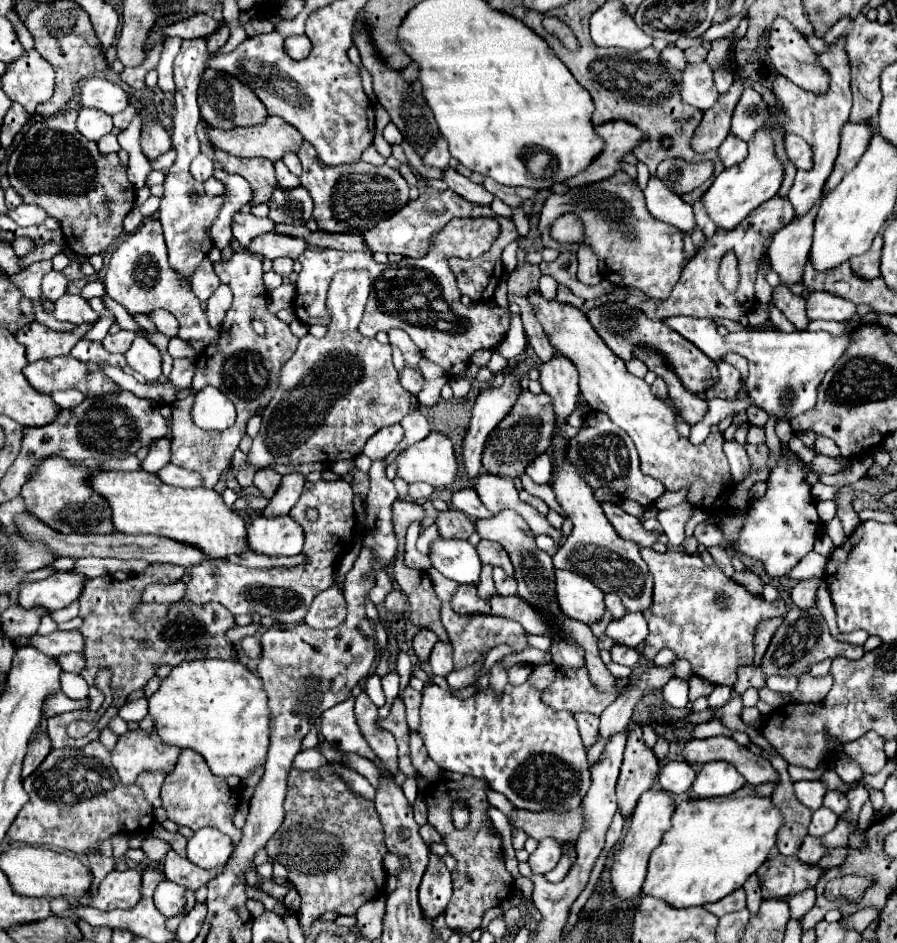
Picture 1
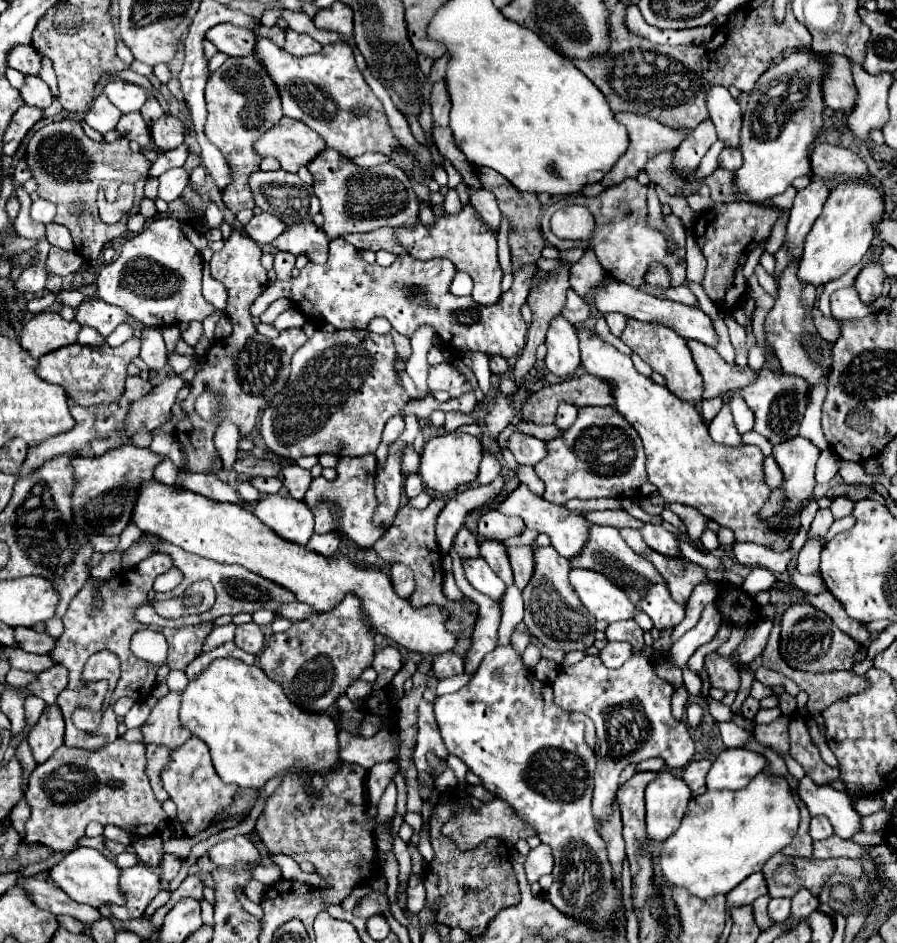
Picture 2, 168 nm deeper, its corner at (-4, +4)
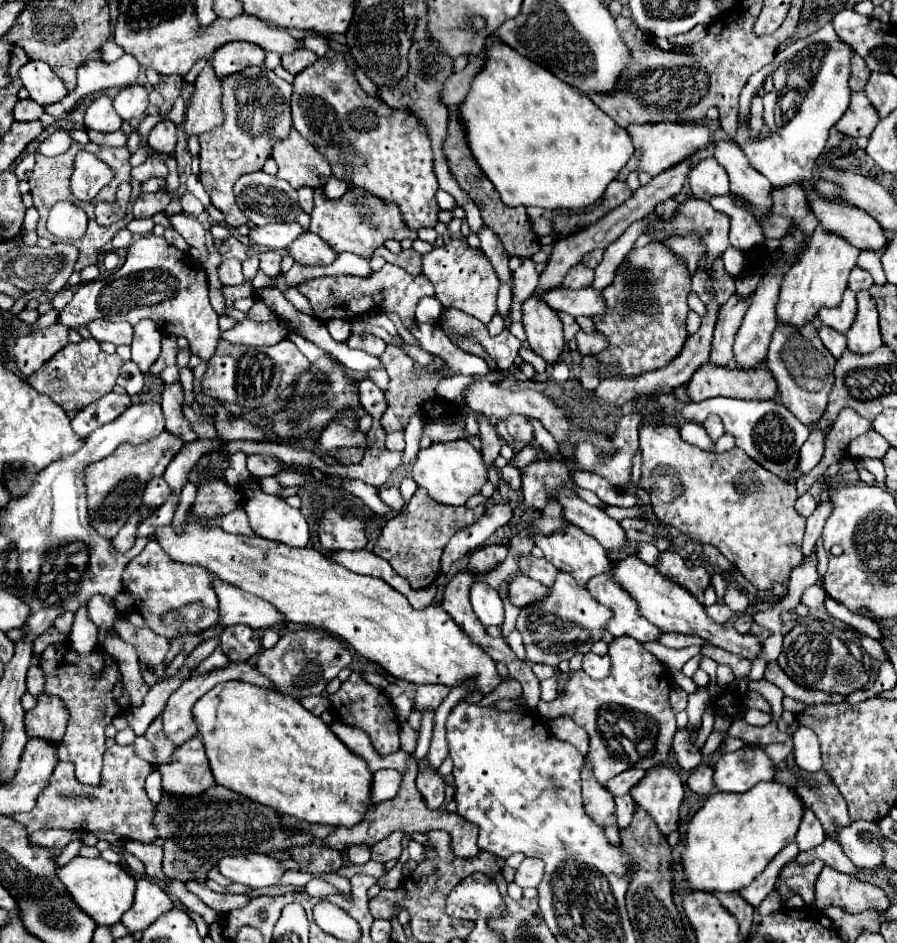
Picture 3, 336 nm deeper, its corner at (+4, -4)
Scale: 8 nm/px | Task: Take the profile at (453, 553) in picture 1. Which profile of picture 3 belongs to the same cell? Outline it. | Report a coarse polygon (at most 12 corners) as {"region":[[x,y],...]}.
{"region":[[482,582],[470,590],[478,620],[502,628],[504,608],[496,590]]}

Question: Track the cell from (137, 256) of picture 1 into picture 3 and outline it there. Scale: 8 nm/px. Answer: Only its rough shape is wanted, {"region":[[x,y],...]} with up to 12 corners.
{"region":[[146,234],[114,274],[82,284],[58,314],[150,318],[204,362],[220,340],[208,276]]}

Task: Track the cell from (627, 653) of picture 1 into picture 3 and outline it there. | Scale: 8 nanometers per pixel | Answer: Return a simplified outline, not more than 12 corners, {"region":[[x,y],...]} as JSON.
{"region":[[586,652],[582,670],[596,680],[610,674],[610,656]]}

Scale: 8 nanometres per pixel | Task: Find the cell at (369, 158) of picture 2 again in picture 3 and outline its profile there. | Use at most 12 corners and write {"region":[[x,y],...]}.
{"region":[[332,176],[322,188],[328,200],[338,200],[346,192],[344,182]]}

